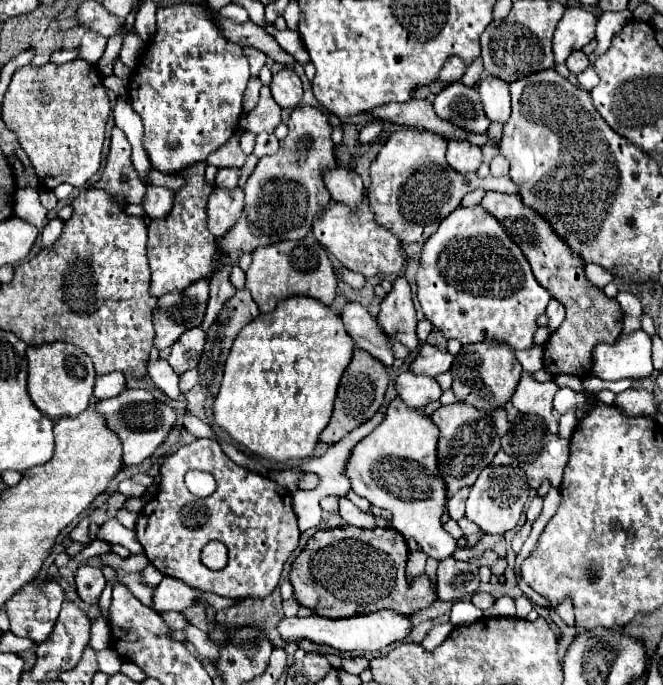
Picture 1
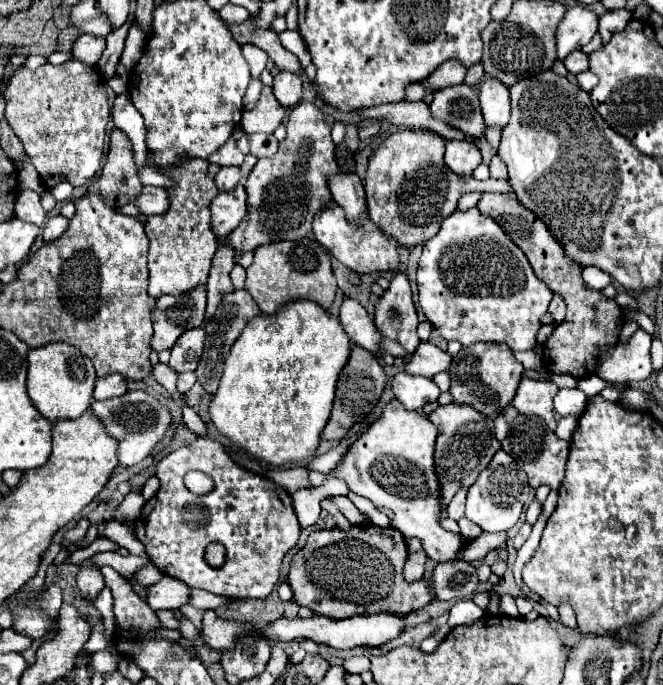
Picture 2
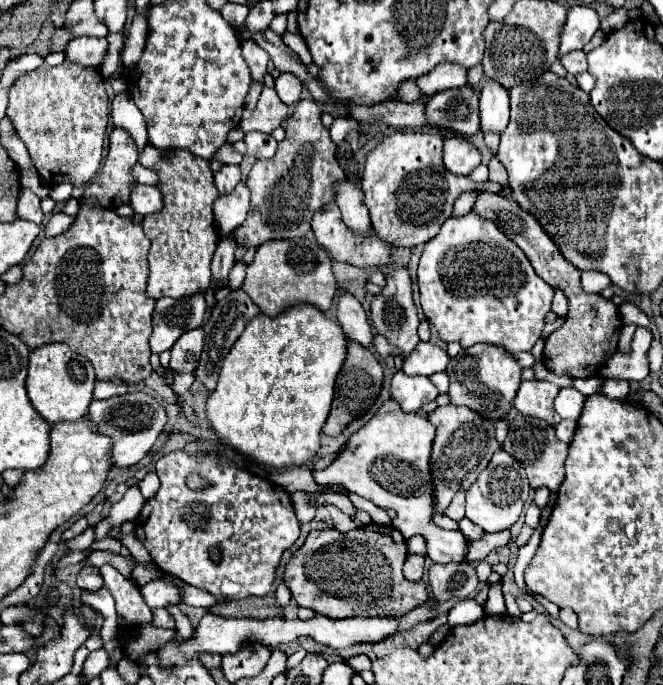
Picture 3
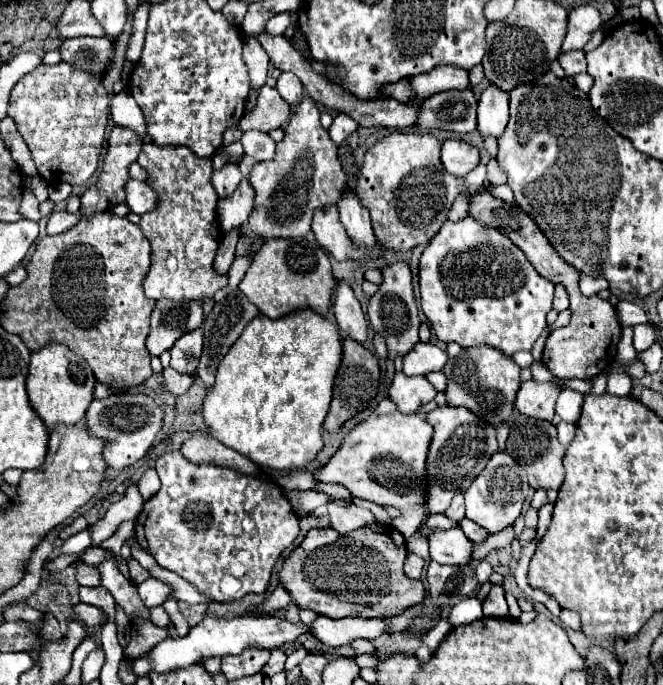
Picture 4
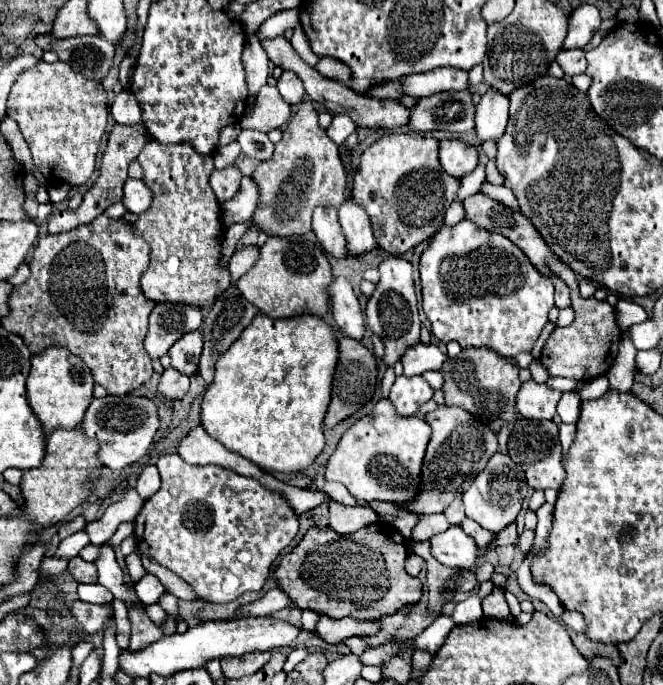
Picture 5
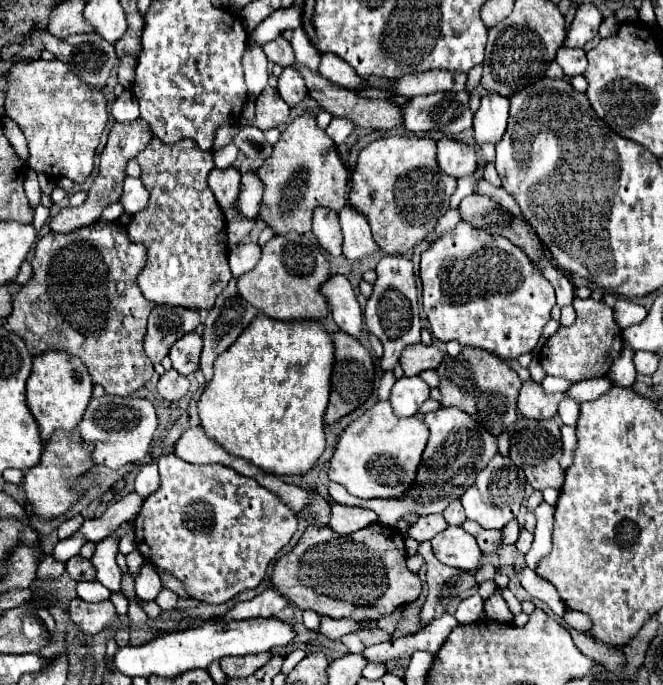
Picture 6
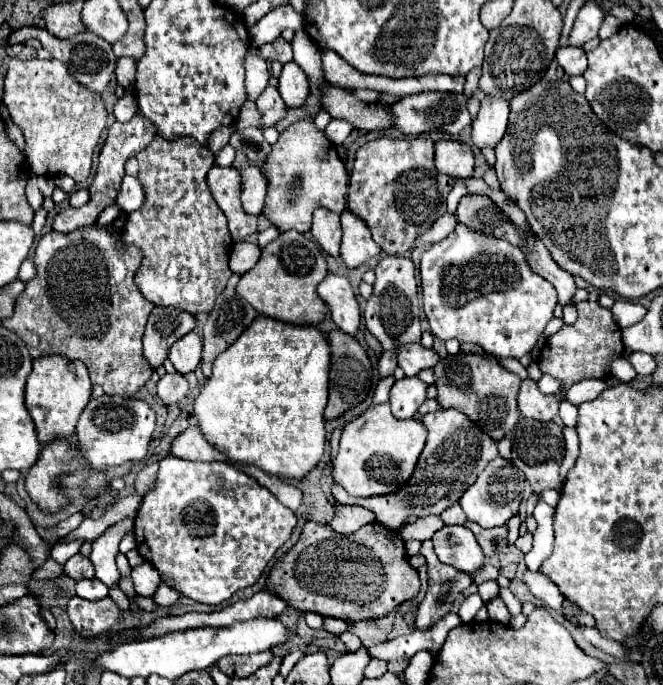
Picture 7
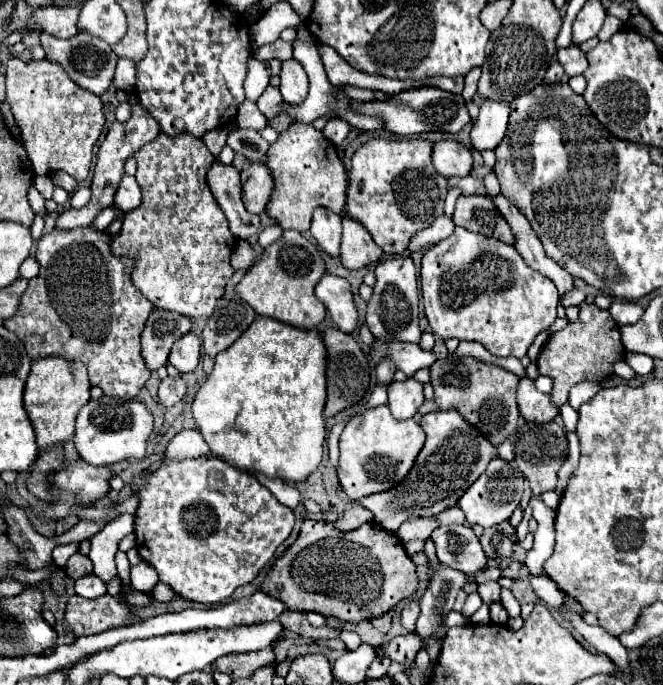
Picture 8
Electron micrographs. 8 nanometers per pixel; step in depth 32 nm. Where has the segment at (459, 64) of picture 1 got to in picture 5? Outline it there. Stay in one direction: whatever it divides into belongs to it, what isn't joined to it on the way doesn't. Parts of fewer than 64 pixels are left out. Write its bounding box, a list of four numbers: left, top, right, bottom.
[402,68,468,98]

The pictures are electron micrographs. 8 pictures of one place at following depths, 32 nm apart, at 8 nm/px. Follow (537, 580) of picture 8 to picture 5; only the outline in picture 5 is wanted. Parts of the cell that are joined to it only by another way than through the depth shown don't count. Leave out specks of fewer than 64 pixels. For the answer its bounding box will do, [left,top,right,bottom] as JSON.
[516,560,564,616]

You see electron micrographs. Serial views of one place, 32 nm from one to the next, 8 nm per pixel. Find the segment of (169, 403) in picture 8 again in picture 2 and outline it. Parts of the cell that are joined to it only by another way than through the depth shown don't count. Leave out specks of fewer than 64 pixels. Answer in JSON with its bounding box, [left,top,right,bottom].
[178,372,196,394]

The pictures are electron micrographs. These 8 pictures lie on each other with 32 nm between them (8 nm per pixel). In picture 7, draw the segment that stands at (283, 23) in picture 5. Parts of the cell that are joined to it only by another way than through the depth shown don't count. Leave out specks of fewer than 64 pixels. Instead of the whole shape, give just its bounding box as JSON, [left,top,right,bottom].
[250,4,304,48]

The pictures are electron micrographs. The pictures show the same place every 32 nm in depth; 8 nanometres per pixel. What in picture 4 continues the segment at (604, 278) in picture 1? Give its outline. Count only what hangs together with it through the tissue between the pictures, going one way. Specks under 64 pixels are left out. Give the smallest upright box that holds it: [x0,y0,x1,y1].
[580,276,608,296]

